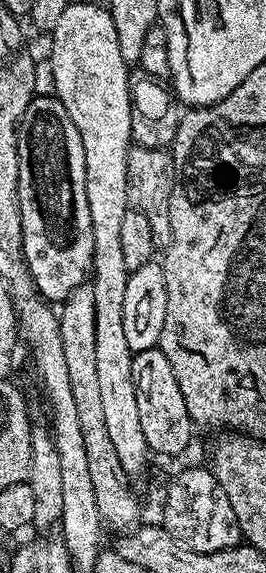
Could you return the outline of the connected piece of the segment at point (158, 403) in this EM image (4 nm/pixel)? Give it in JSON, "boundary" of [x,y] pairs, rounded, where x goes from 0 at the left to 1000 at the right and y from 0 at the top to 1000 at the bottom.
{"boundary":[[[602,604],[504,618],[492,658],[508,665],[508,702],[523,705],[523,743],[538,747],[538,763],[553,770],[564,789],[579,796],[688,792],[726,766],[733,740],[703,721],[703,700],[688,700],[688,686],[673,686],[673,665],[658,665],[658,651],[643,651],[643,630],[613,623]]]}

